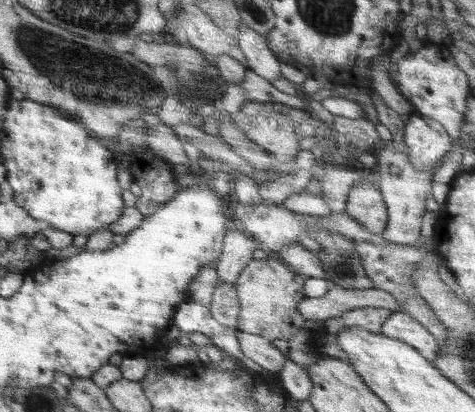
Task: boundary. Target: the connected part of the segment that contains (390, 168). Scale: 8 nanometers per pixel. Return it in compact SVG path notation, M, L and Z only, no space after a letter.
M393 141L391 145L381 145L376 152L376 165L379 170L379 186L386 203L388 220L382 231L385 239L399 245L415 246L421 244L422 217L425 213L425 199L432 194L432 177L435 168L415 169L409 161L408 147L404 141Z

